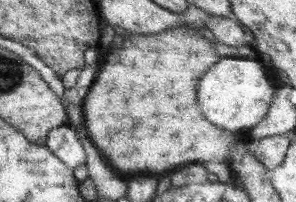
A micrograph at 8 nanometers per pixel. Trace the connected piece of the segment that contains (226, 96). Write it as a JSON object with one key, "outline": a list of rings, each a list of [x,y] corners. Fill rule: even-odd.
{"outline":[[[222,57],[214,69],[206,71],[198,85],[198,105],[214,125],[232,134],[243,129],[251,129],[260,124],[274,99],[277,83],[272,81],[272,72],[262,57],[257,59]]]}

